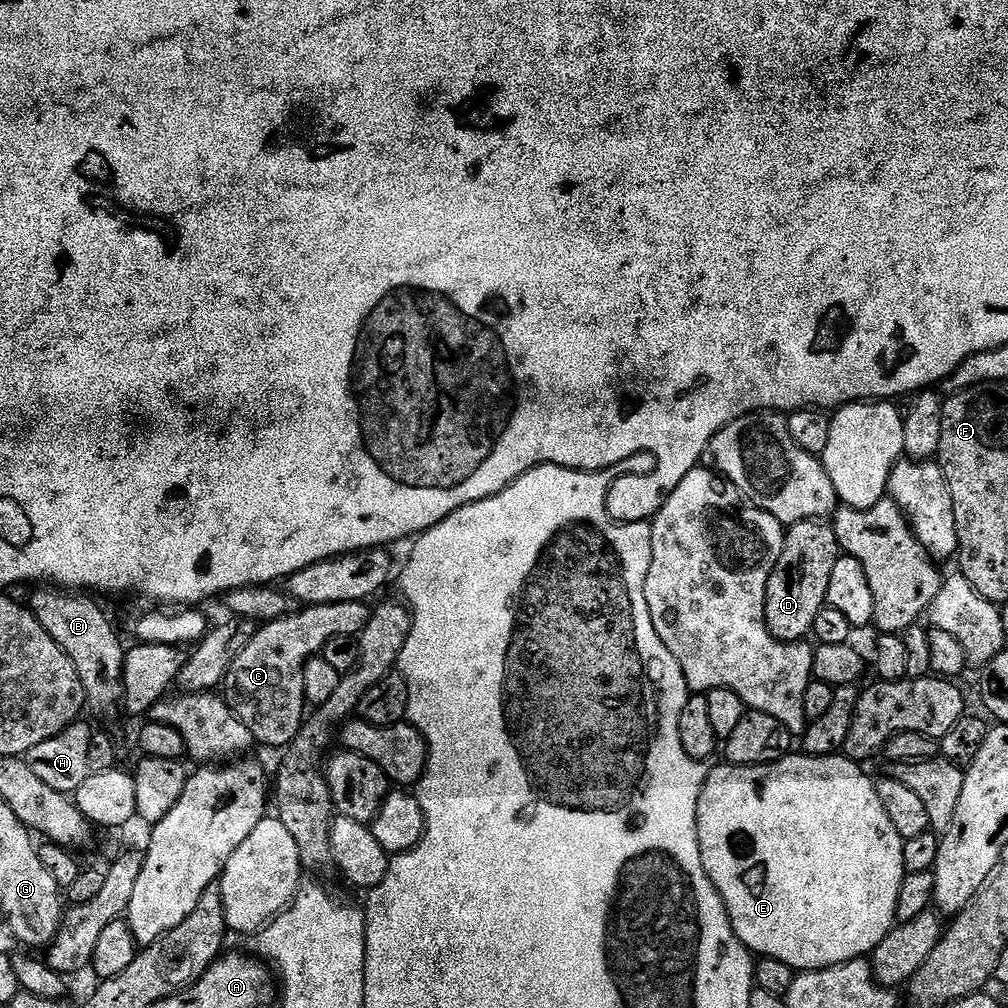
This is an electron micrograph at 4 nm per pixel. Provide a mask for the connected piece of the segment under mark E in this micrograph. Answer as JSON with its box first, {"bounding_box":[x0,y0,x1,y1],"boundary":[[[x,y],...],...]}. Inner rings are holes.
{"bounding_box":[696,754,906,972],"boundary":[[[793,754],[785,760],[779,760],[777,764],[759,764],[753,768],[727,762],[721,765],[721,768],[713,767],[704,780],[698,798],[696,829],[702,866],[706,866],[706,874],[714,890],[718,890],[726,906],[737,938],[748,947],[749,952],[757,957],[786,962],[786,966],[800,972],[833,968],[875,952],[882,938],[886,938],[897,923],[898,890],[902,886],[906,873],[902,862],[904,840],[898,834],[898,830],[894,830],[894,822],[890,822],[886,814],[886,806],[882,806],[882,798],[878,798],[873,777],[868,777],[860,769],[863,767],[857,761],[850,760],[843,754],[835,756]]]}

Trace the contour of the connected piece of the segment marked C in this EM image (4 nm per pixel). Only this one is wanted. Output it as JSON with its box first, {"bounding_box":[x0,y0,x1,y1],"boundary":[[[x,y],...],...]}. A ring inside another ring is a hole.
{"bounding_box":[230,602,372,749],"boundary":[[[364,602],[314,604],[255,629],[256,634],[241,647],[232,662],[230,703],[257,745],[287,749],[306,723],[304,671],[309,660],[319,657],[334,638],[359,637],[371,617],[372,608]]]}

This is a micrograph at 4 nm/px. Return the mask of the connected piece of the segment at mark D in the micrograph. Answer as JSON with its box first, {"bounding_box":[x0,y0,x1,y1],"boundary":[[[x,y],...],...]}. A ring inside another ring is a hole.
{"bounding_box":[764,520,841,644],"boundary":[[[803,520],[787,529],[782,558],[778,558],[778,566],[766,586],[764,621],[775,640],[794,644],[812,636],[814,618],[818,618],[818,610],[828,602],[830,573],[841,555],[836,529],[831,523]]]}

